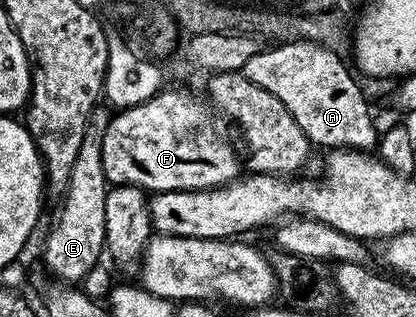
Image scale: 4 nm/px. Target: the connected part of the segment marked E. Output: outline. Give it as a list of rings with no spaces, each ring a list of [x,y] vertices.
[[[99,102],[90,110],[74,168],[62,197],[60,214],[46,238],[44,262],[59,281],[76,284],[96,264],[105,251],[105,202],[110,183],[102,168],[102,142],[114,117],[107,103]]]

